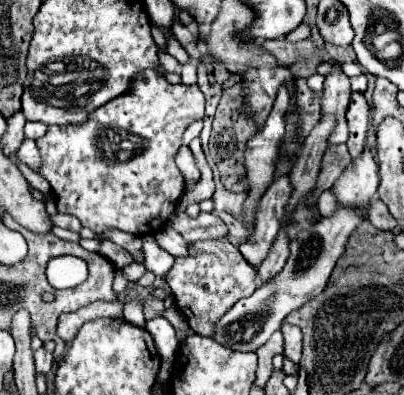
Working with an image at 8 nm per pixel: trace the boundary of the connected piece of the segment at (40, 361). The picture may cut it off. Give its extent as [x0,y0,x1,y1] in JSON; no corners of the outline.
[34,348,54,376]

